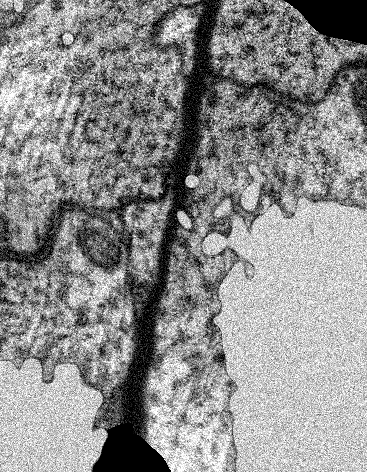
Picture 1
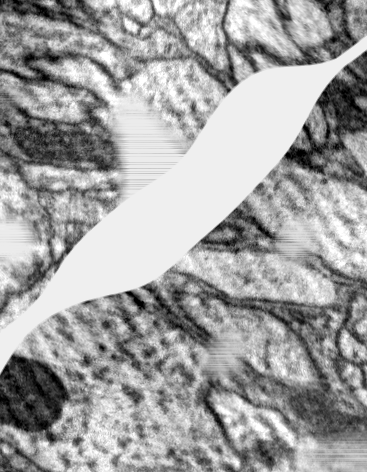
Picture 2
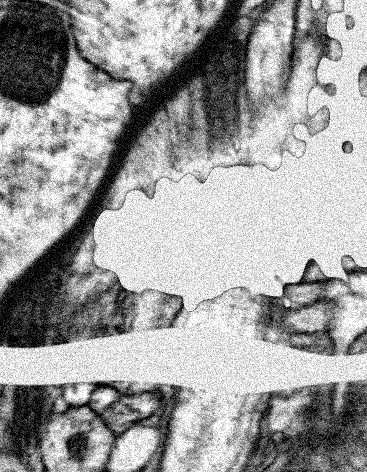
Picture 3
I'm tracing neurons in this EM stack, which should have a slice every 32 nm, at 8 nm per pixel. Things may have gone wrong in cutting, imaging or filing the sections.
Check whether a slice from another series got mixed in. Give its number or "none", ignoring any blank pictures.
1

